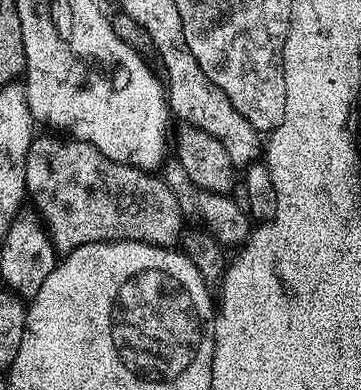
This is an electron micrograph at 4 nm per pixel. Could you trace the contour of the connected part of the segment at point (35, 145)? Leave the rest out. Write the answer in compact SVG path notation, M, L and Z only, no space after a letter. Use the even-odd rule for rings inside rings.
M53 133L45 134L49 135L43 136L42 139L41 136L34 138L29 147L27 165L25 166L25 189L28 198L31 201L33 199L35 203L33 205L41 216L41 222L45 224L45 230L49 232L49 238L53 240L53 245L58 252L68 253L92 243L150 243L156 247L173 247L180 240L183 234L183 226L181 227L183 216L175 199L175 194L172 193L161 177L147 171L141 171L131 165L123 165L119 161L111 161L111 157L103 157L103 153L99 153L99 149L95 149L95 145L91 145L87 141L79 141L72 137L58 137Z

